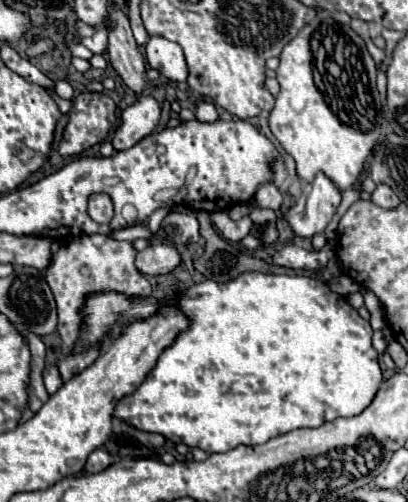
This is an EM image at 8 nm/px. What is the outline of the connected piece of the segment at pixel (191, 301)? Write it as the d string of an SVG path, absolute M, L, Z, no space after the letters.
M247 272L237 276L231 282L219 284L213 280L201 282L191 286L185 294L181 294L179 298L179 306L181 310L189 316L191 326L181 332L181 336L177 336L175 344L165 348L163 354L157 360L157 372L155 368L149 372L147 380L129 396L125 396L117 408L115 408L115 416L129 422L131 426L145 430L145 432L157 432L163 434L165 438L173 440L173 442L183 442L187 446L197 446L201 450L205 450L207 454L213 452L227 452L239 444L243 446L257 446L257 444L265 444L267 440L287 434L291 430L299 430L299 428L319 428L325 422L331 422L335 418L341 416L357 416L361 414L375 398L381 382L383 382L383 374L379 368L379 354L371 344L371 336L373 336L373 328L367 320L363 320L359 316L359 312L347 304L347 300L339 294L335 294L325 282L321 280L313 280L307 276L275 276L275 274L261 274L261 272Z

